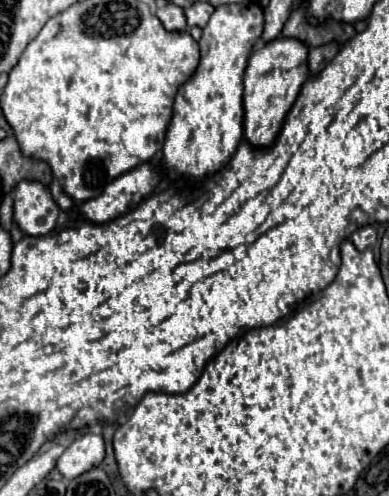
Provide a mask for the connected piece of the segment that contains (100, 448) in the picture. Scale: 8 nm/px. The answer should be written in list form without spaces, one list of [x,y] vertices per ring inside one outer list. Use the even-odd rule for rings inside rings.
[[[81,434],[81,438],[77,438],[57,460],[57,470],[73,480],[79,474],[83,474],[85,470],[97,468],[101,464],[105,456],[105,444],[103,444],[103,436],[99,434]]]

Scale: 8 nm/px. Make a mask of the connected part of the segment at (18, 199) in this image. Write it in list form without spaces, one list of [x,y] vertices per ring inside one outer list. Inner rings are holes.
[[[23,180],[17,184],[13,196],[13,212],[15,222],[25,234],[45,236],[55,228],[61,210],[45,184]]]

